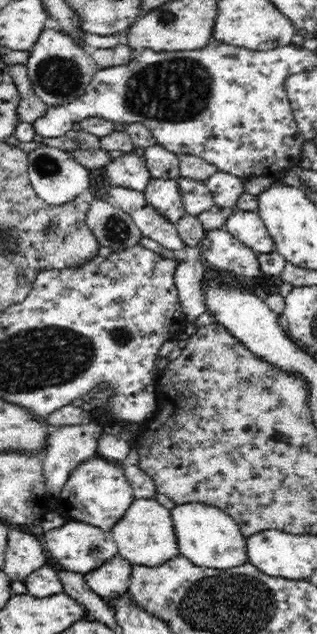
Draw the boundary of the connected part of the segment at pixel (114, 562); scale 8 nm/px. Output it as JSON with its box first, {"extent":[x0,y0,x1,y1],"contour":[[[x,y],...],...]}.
{"extent":[83,554,133,601],"contour":[[[119,554],[113,556],[90,572],[83,574],[88,586],[103,599],[109,601],[128,592],[133,565]]]}

